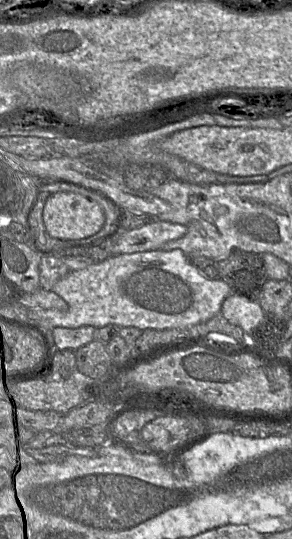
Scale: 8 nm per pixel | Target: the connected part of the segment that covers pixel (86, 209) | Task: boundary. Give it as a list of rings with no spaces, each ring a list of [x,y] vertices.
[[[57,192],[49,196],[42,219],[49,236],[62,241],[90,237],[105,224],[105,215],[98,202],[76,192]]]

